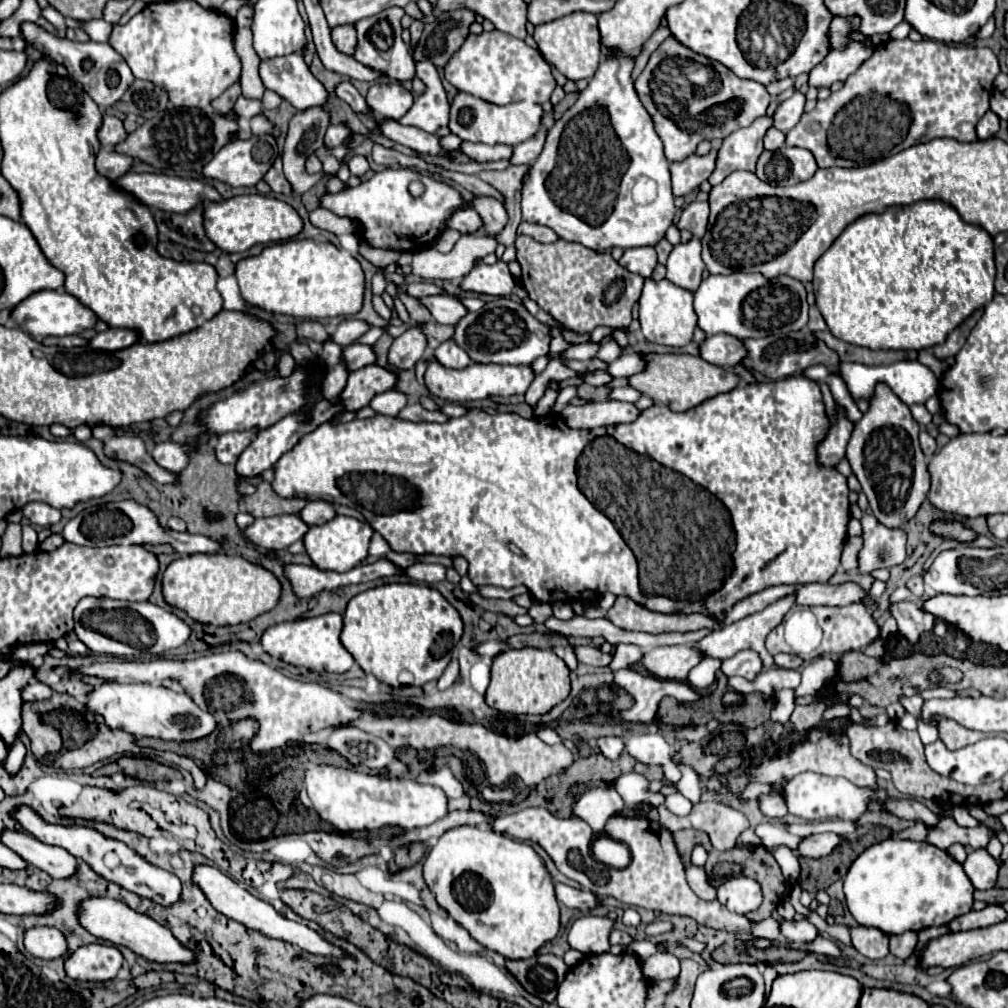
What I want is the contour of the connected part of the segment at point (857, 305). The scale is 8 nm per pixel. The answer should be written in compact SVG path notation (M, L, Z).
M919 201L919 203L911 203L911 205L903 205L903 207L887 207L883 213L867 213L857 217L851 225L847 225L843 229L843 233L833 241L833 245L819 257L819 261L815 263L815 297L817 297L817 307L829 327L829 331L847 343L853 345L861 345L861 347L869 347L869 349L929 349L937 343L945 341L945 335L949 335L949 331L953 331L959 323L963 323L975 309L985 307L993 295L995 283L995 245L993 245L993 237L979 225L973 223L965 223L959 213L945 201Z

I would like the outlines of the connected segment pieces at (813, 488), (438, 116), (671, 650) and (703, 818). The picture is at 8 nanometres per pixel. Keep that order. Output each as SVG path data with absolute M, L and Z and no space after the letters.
M805 375L741 385L685 413L675 413L667 405L653 405L645 409L635 423L609 425L603 433L613 435L641 455L661 461L663 467L679 471L693 483L701 483L701 487L713 491L713 495L729 507L735 531L733 565L721 587L711 593L711 611L719 621L729 607L751 593L783 583L827 583L837 571L847 535L849 487L847 479L835 467L825 467L817 459L819 443L823 443L829 433L829 419L819 385Z
M415 61L417 77L427 83L427 91L415 99L413 107L399 119L401 125L411 125L427 133L435 133L449 121L449 105L439 81L437 69L429 61Z
M675 645L675 647L655 647L645 653L643 665L651 675L659 679L685 681L689 671L701 663L705 655L695 645Z
M699 801L693 811L685 817L673 815L665 805L657 807L661 815L661 825L671 833L679 829L699 829L705 831L717 851L729 851L735 847L737 835L749 827L745 813L721 803L721 801Z

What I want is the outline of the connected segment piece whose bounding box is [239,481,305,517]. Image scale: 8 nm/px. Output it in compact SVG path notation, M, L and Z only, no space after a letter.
M257 483L257 491L239 501L241 511L249 511L253 517L273 517L273 515L297 515L305 507L305 499L285 499L279 497L271 483Z

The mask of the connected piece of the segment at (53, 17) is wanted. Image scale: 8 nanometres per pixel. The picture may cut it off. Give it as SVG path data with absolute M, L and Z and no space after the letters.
M45 7L45 9L41 9L41 17L45 17L55 29L57 29L57 37L65 37L65 31L67 31L67 25L65 25L65 19L63 19L63 15L59 15L53 7Z

